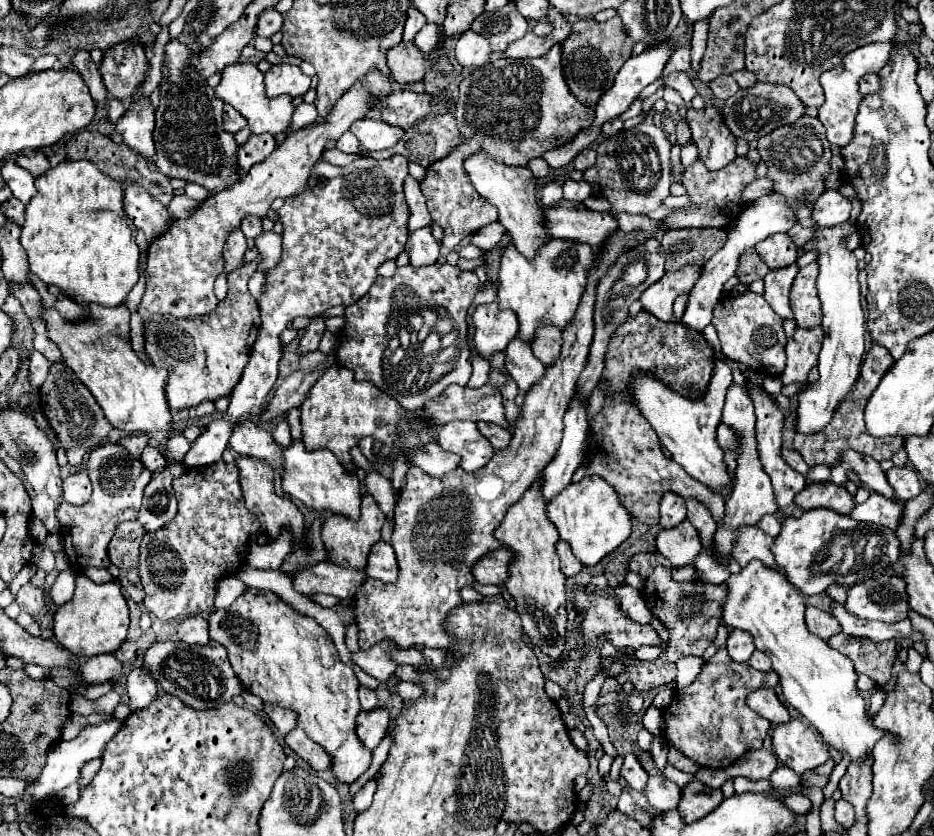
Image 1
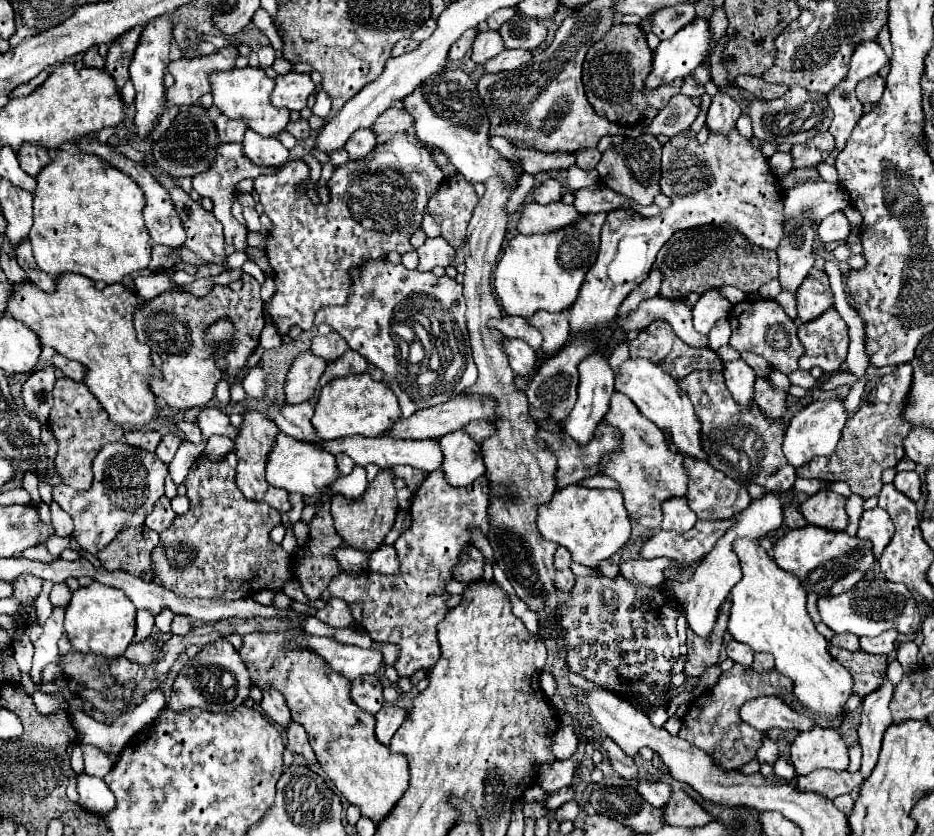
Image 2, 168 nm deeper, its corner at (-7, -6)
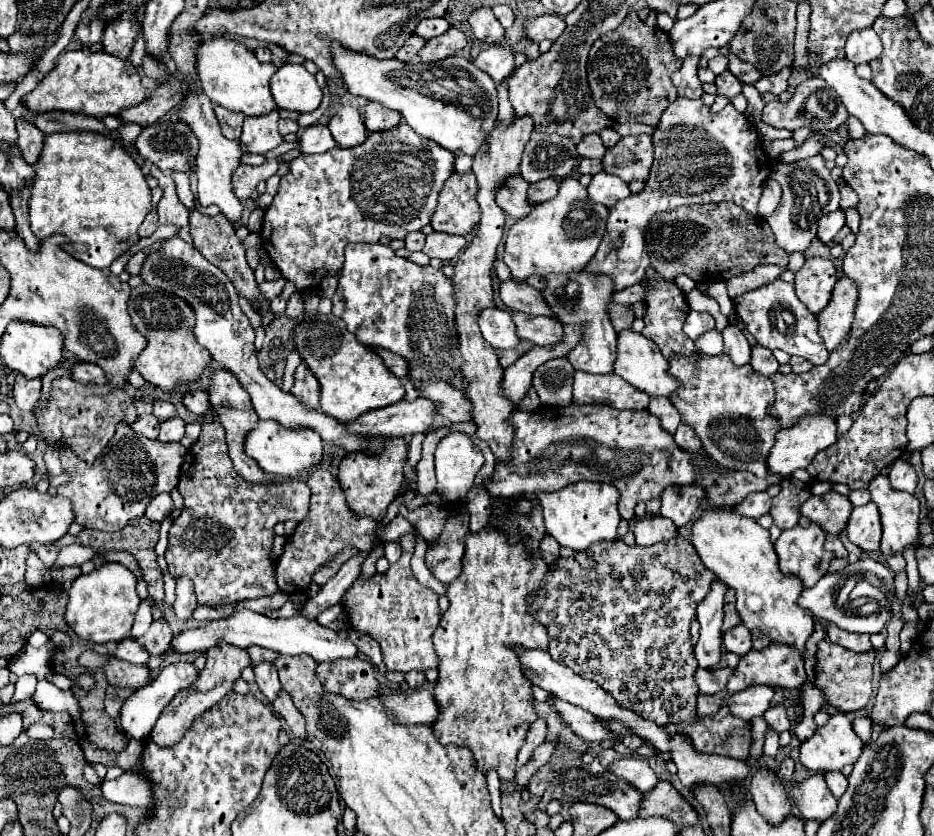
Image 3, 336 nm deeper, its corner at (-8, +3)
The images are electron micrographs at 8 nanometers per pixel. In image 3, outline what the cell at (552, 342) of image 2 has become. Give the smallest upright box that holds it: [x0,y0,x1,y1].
[500,281,556,319]

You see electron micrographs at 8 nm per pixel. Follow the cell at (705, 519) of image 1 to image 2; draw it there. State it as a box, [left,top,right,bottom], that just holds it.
[683,456,751,520]

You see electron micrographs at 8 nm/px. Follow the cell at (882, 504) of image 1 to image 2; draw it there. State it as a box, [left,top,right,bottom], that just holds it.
[857,506,893,560]

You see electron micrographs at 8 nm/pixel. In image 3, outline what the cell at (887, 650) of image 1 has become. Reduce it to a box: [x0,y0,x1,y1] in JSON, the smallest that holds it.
[816,639,874,711]

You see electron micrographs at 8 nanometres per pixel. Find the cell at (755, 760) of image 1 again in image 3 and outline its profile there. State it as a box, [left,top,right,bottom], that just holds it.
[764,705,790,733]

